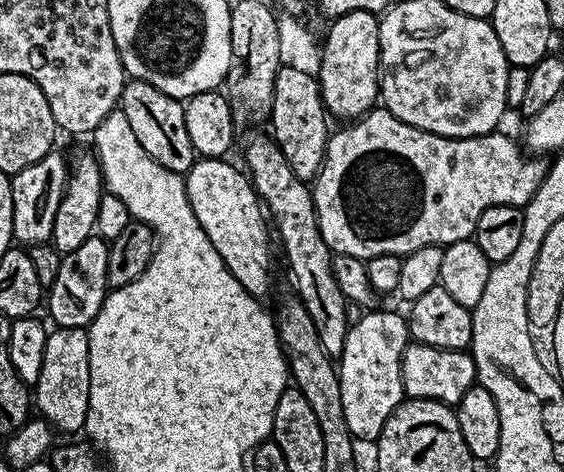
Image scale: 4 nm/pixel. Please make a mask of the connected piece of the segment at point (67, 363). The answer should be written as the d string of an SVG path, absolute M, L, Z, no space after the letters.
M60 328L48 331L41 374L33 385L33 404L38 415L56 433L84 431L89 410L89 335L87 328Z

